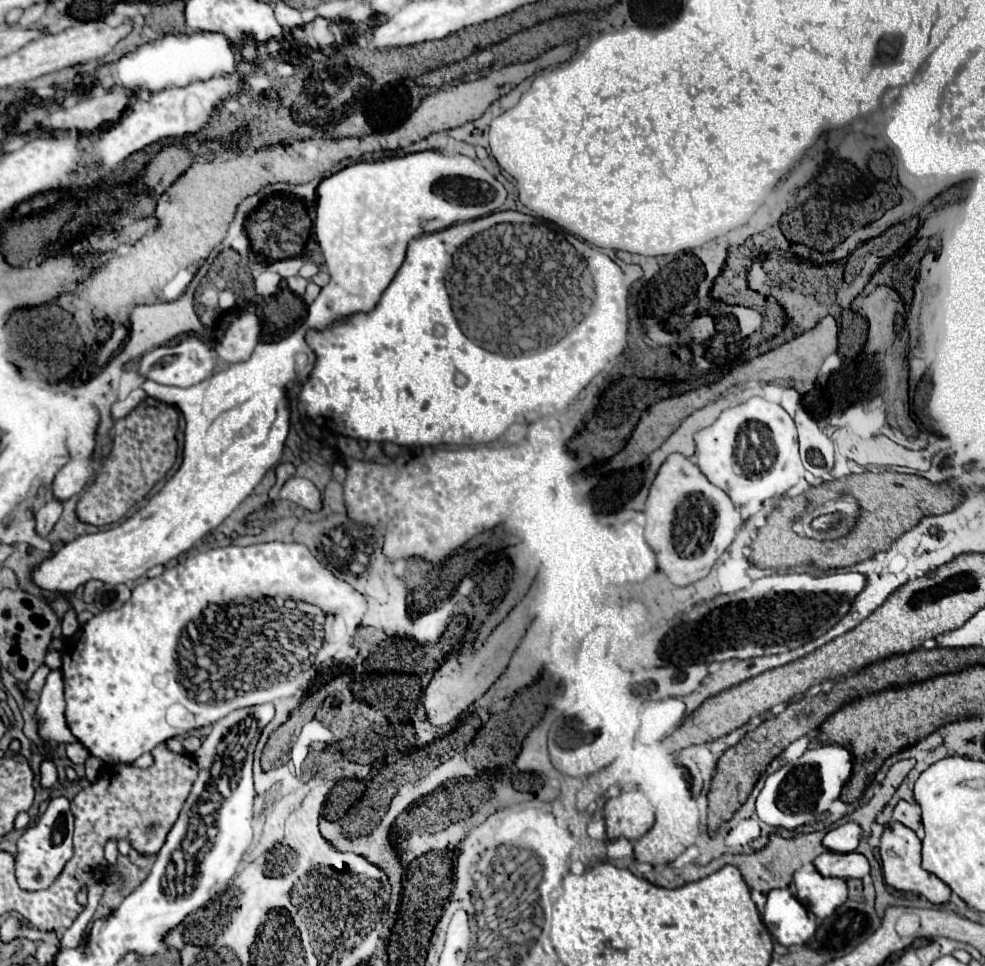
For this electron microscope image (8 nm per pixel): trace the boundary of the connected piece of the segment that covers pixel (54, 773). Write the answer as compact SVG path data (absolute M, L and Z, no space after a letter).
M46 756L40 764L40 786L42 788L52 788L58 784L58 770L56 764L52 762L50 756Z

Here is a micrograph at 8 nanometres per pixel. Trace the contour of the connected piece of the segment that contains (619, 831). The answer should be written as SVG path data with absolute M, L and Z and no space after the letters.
M624 792L604 804L606 838L638 840L654 824L654 808L640 792Z

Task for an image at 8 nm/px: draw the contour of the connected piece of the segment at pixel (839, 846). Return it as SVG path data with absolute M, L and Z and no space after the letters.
M852 822L830 830L824 836L824 846L834 852L852 852Z

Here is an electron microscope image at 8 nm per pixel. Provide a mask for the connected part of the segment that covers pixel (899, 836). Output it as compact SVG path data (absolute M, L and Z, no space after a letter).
M890 820L884 826L882 838L880 838L880 858L882 858L884 880L892 888L920 894L920 896L928 898L932 904L946 904L950 900L952 890L938 876L934 876L934 874L930 874L930 872L926 872L922 868L922 864L920 864L920 850L922 850L920 838L910 828L902 826L900 822Z

